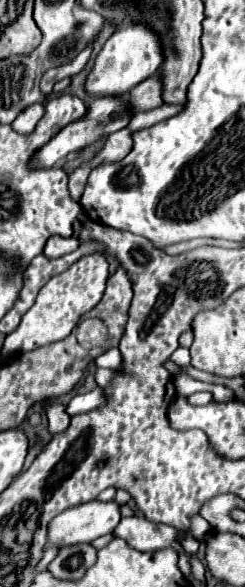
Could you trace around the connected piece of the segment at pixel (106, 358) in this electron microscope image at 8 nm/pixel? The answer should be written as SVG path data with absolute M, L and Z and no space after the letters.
M117 347L110 348L94 360L99 368L117 370L122 367L122 356Z

